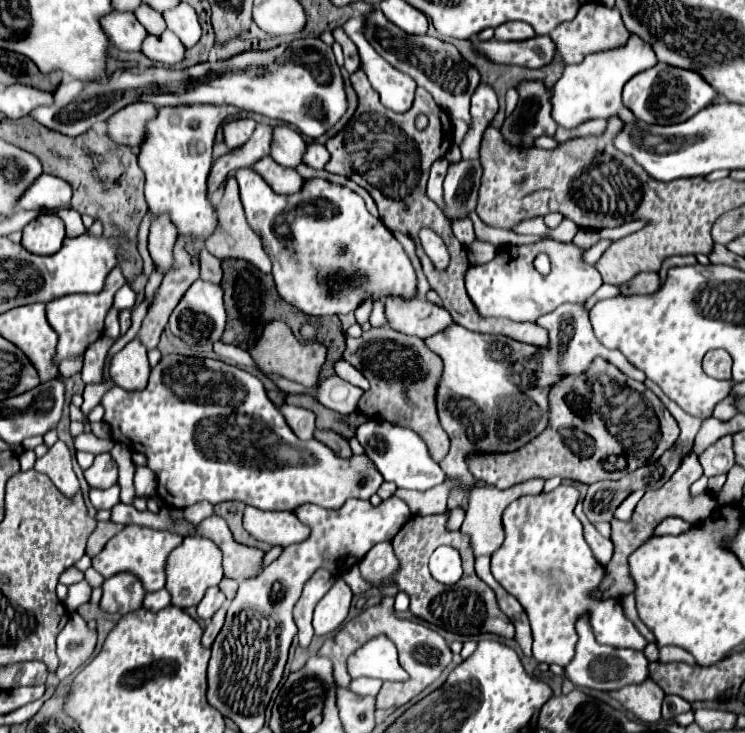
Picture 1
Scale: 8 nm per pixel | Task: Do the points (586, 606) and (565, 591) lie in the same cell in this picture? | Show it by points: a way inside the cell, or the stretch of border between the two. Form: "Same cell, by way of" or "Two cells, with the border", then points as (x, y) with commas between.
Same cell, by way of (577, 595)

